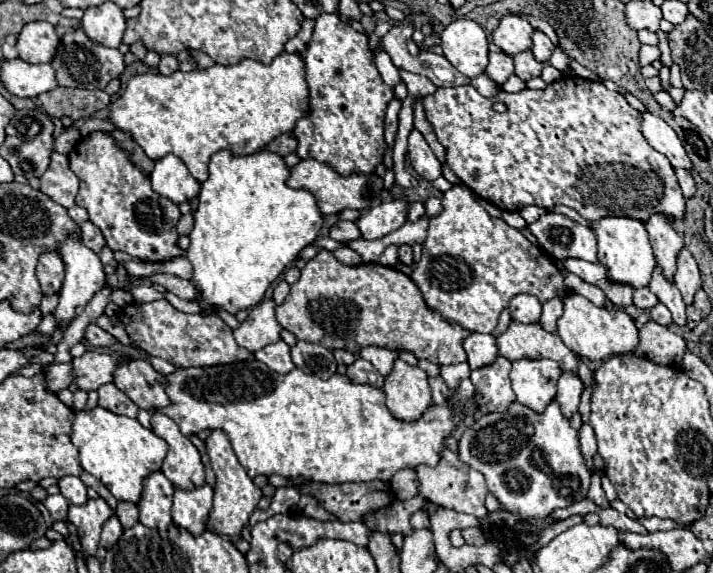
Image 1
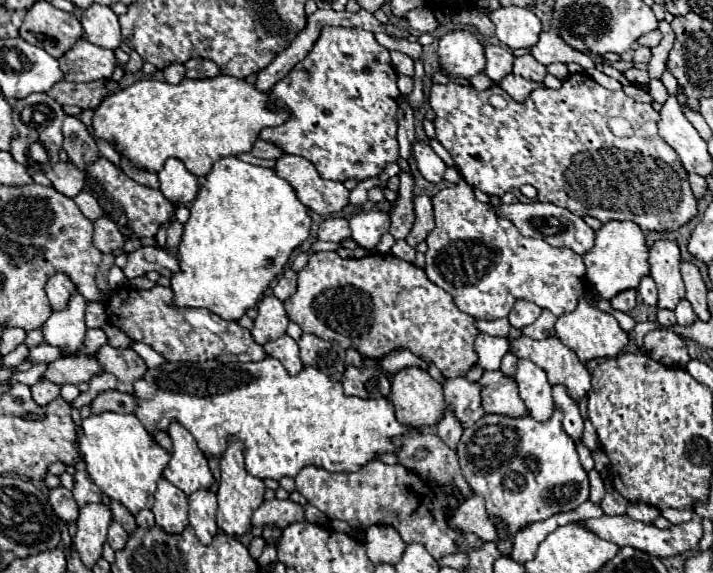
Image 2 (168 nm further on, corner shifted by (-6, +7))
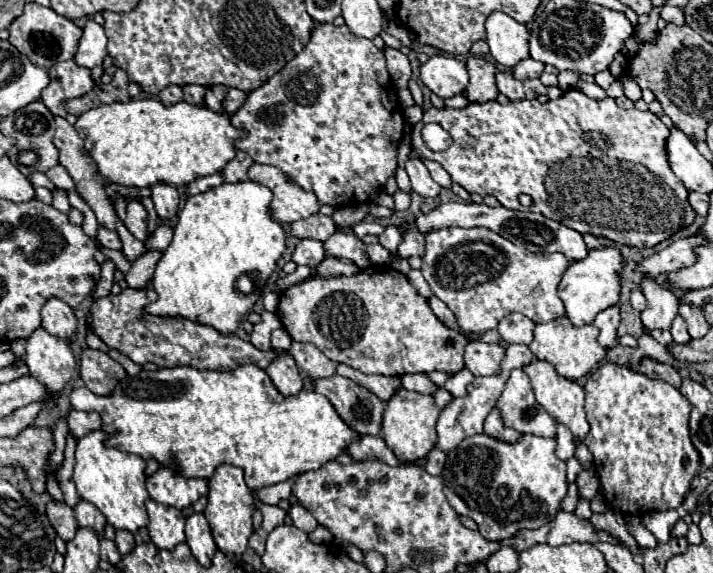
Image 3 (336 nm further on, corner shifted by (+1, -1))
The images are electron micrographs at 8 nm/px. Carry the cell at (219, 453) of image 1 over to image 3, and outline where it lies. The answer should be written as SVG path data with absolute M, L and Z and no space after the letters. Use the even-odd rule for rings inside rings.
M220 464L214 476L208 480L208 488L210 490L204 516L210 522L216 546L226 554L242 554L252 534L252 512L254 512L254 496L244 482L244 472L236 466Z

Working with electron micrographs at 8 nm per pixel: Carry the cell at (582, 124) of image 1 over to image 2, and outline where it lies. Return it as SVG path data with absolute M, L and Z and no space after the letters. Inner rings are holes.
M585 72L571 74L567 80L563 80L563 86L561 86L559 90L551 90L551 88L539 86L539 88L535 88L535 90L529 94L529 98L523 100L523 102L511 100L511 96L507 96L507 92L503 92L499 86L489 88L489 90L483 90L483 92L477 92L473 86L459 86L459 84L453 84L453 82L445 84L445 86L443 86L443 84L433 84L431 94L429 94L429 104L431 104L431 108L433 108L435 116L437 116L437 118L433 120L433 124L435 124L435 136L437 136L437 140L443 144L443 148L451 154L451 158L453 158L457 170L461 172L463 180L465 180L469 186L479 188L479 190L483 190L483 192L489 194L489 196L503 196L505 192L511 192L511 194L515 194L515 196L519 198L519 202L525 202L527 198L519 192L519 188L521 188L523 184L531 184L531 186L535 186L537 192L539 192L539 202L551 202L551 204L555 204L555 206L567 208L569 212L573 212L575 216L581 216L581 218L593 216L593 218L601 220L603 224L605 224L605 222L611 222L611 220L631 220L631 222L639 224L639 228L643 228L643 232L673 232L673 230L679 230L679 226L687 224L691 218L697 216L697 200L695 200L695 196L693 196L693 192L691 192L691 188L689 188L687 172L685 172L683 164L679 164L677 152L657 134L659 112L655 112L651 104L639 104L639 102L635 102L633 98L625 96L623 90L613 92L613 90L603 88L601 84L597 84L597 82L595 82L589 74L585 74ZM491 94L501 94L501 96L507 100L507 108L495 110L495 108L489 104L489 96L491 96ZM613 116L623 116L623 118L627 118L627 120L631 122L635 134L633 134L631 138L617 138L617 136L613 136L613 132L611 132L609 126L607 126L607 120L613 118Z

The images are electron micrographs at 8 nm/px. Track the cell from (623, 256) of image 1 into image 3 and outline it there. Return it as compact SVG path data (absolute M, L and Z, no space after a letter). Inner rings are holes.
M604 246L598 250L590 250L588 258L572 262L562 276L560 282L560 298L566 306L566 316L574 326L592 324L596 314L618 304L622 290L622 268L626 266L622 252L614 246Z

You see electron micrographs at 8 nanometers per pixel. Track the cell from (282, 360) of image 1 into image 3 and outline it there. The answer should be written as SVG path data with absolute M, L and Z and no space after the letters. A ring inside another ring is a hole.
M274 350L274 352L276 352L276 358L266 368L266 372L272 378L274 386L284 396L300 392L302 390L302 378L298 374L294 358L286 350Z

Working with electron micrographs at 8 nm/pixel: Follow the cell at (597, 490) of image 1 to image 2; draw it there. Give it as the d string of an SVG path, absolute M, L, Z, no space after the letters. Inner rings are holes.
M607 492L605 494L605 498L603 498L603 502L601 502L601 508L603 508L603 512L605 514L609 514L609 516L619 516L619 514L625 514L625 508L627 508L627 500L619 494L619 492Z

